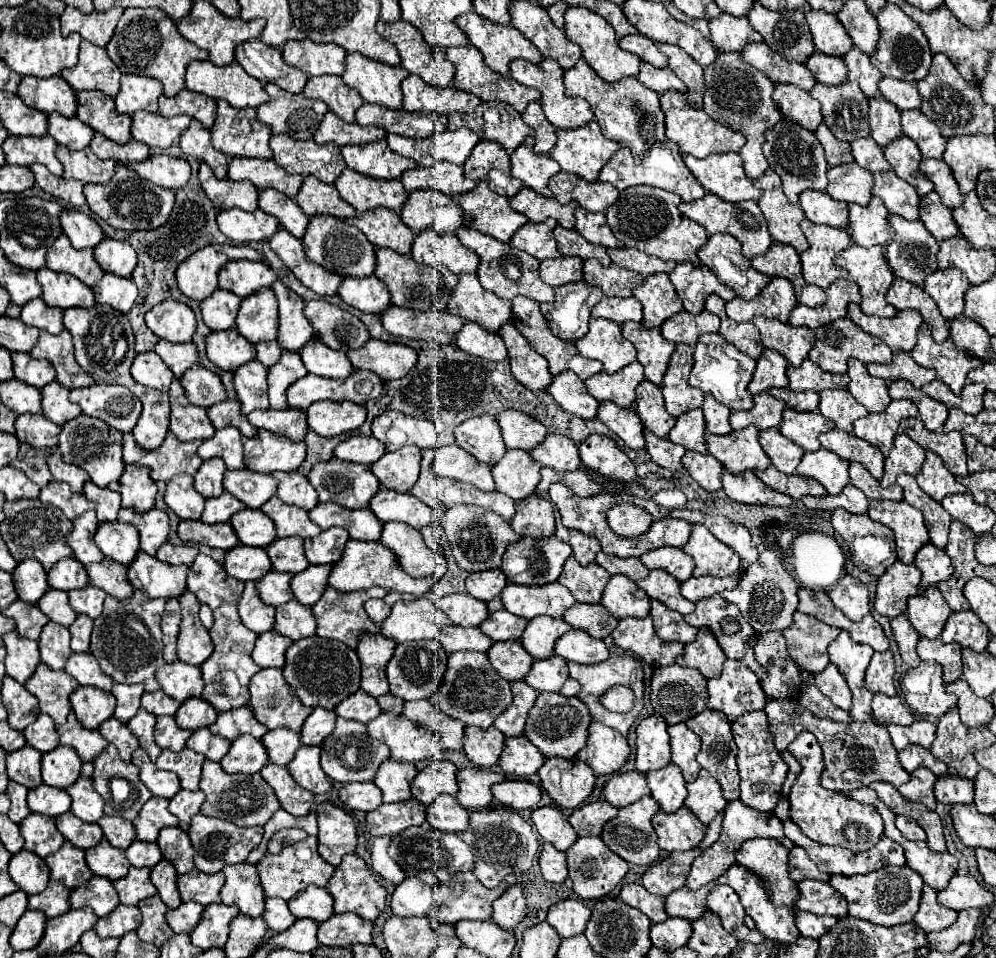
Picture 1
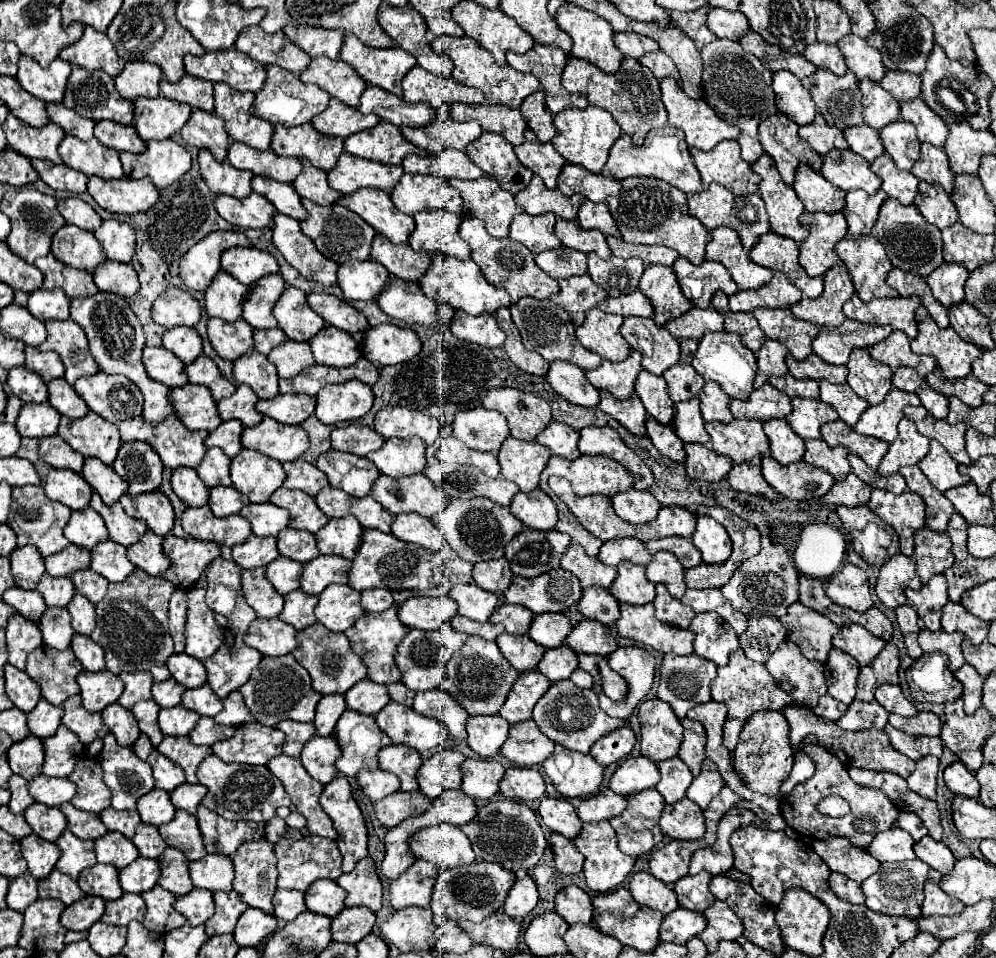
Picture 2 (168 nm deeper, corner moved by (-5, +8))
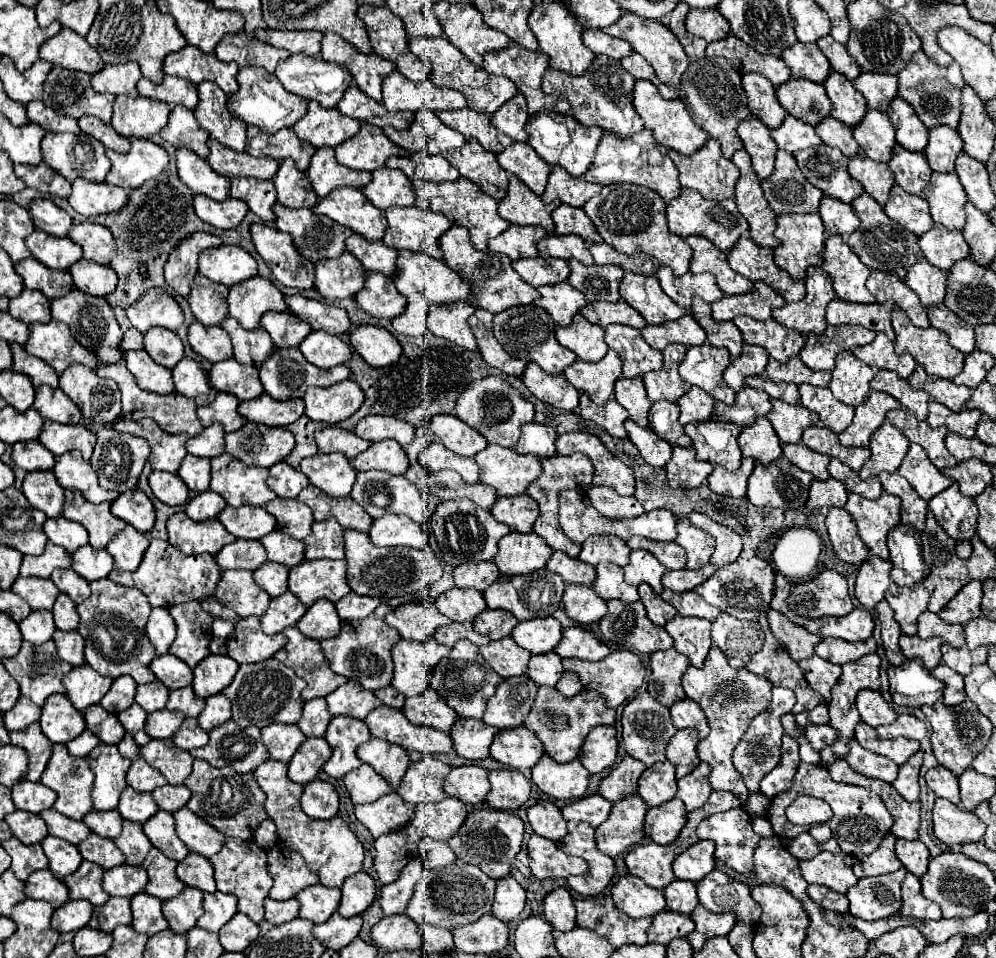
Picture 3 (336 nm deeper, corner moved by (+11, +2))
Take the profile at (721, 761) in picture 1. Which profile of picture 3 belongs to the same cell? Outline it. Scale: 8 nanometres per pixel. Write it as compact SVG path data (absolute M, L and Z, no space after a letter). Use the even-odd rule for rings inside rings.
M684 698L684 700L678 700L676 704L672 704L670 706L670 714L672 714L672 722L674 722L674 726L678 730L694 728L694 730L698 730L700 738L708 736L710 728L708 728L706 716L700 710L700 706L696 702L692 702L690 698Z

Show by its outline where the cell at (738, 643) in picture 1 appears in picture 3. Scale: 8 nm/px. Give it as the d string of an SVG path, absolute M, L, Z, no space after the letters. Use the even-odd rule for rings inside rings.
M664 590L662 598L668 604L672 604L678 610L678 614L682 614L682 616L700 616L700 618L706 618L706 620L714 622L716 616L720 614L720 610L716 606L710 606L694 590L692 592L680 592L680 594L672 592L672 590Z

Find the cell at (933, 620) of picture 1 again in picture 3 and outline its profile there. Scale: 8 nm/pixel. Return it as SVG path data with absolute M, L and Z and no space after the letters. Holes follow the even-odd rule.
M922 584L914 588L900 588L898 596L892 596L888 592L886 600L890 608L896 612L896 622L900 624L902 634L908 634L908 636L916 634L916 622L918 622L918 616L926 610L928 598L930 594Z

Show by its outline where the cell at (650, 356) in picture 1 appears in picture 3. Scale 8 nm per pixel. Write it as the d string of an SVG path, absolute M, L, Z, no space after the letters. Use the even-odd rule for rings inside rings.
M610 324L606 326L604 342L618 352L618 356L624 362L624 378L634 378L642 376L652 370L660 370L662 366L662 354L654 348L650 348L640 330L624 324Z

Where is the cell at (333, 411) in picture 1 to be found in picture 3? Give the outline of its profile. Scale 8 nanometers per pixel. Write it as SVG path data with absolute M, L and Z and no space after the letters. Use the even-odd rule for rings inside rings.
M354 380L330 388L310 388L304 394L306 416L316 422L336 424L350 418L364 402L364 392Z

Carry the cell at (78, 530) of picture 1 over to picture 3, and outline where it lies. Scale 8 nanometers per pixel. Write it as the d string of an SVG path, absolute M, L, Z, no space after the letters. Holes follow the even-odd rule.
M64 516L48 518L44 522L44 532L46 532L48 540L66 548L70 554L74 554L78 548L88 544L88 532L84 530L84 526L80 526L72 520L66 520Z

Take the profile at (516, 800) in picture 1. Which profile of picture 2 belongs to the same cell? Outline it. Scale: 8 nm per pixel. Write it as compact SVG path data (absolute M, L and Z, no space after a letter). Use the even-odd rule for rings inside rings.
M508 768L500 780L500 792L512 800L538 800L546 790L542 774L534 768Z

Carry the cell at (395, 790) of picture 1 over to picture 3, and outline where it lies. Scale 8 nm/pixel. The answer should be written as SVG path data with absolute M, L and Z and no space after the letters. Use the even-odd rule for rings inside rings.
M372 736L368 742L358 746L356 754L364 764L370 764L382 778L398 788L400 778L408 768L408 752L402 746L394 746L382 738Z

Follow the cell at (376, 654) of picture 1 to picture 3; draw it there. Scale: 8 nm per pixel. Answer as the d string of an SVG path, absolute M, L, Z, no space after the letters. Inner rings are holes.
M380 604L368 618L344 622L342 630L336 638L320 642L332 672L342 674L342 676L358 682L364 690L378 690L378 688L384 688L390 684L392 674L394 674L390 650L400 640L400 634L384 622L384 616L390 610L392 608L388 604Z

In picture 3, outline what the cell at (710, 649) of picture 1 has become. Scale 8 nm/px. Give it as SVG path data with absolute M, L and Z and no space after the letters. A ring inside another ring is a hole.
M676 614L666 622L666 632L674 638L674 648L688 656L692 666L702 666L712 646L710 622L704 618L684 618Z

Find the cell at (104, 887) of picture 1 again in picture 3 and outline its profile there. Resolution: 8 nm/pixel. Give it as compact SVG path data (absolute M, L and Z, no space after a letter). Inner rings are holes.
M82 862L80 868L70 874L68 878L64 878L68 890L70 890L70 898L84 898L88 902L92 902L94 906L104 904L110 896L108 892L102 888L102 874L104 870L92 862Z

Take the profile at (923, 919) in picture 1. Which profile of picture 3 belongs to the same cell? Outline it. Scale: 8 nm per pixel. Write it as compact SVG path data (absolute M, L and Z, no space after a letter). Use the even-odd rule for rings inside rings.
M906 874L902 882L902 908L900 912L906 918L918 918L918 920L940 920L942 912L936 902L926 900L920 892L920 880L914 874Z

